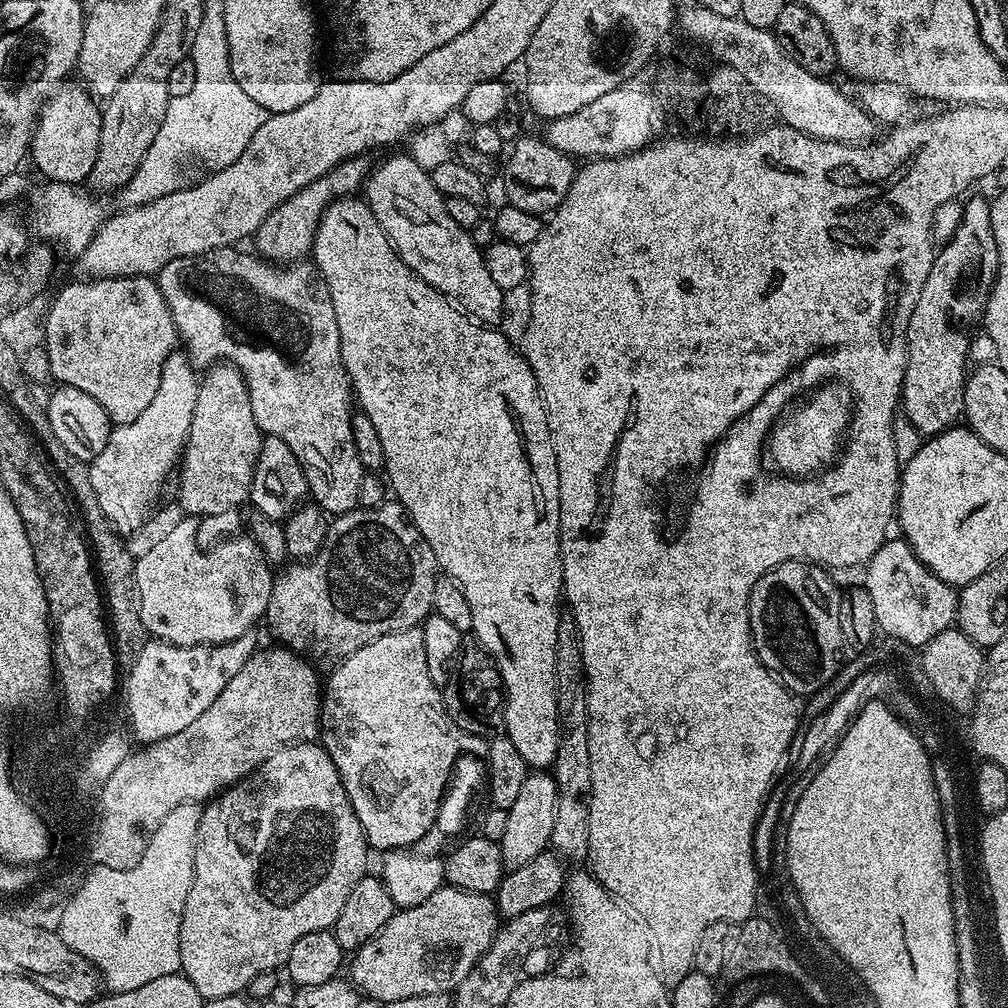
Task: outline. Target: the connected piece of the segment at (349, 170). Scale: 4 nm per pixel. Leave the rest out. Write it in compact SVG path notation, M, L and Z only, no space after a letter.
M367 155L351 156L338 166L334 166L322 178L310 182L298 194L286 198L258 226L254 237L255 251L265 260L273 262L296 262L307 257L312 250L312 243L320 225L325 208L334 200L342 200L359 193L363 189L370 171Z

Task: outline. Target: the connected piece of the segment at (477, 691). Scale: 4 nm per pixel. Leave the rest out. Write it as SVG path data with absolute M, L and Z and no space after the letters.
M461 643L460 655L452 663L452 672L442 689L444 706L462 730L485 738L499 736L504 727L504 683L488 653L479 643L471 643Z

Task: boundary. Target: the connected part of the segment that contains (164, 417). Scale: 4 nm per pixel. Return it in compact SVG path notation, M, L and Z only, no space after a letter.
M183 350L172 351L166 362L162 362L162 382L158 382L158 390L154 393L150 406L146 406L146 410L142 410L142 414L138 414L134 422L115 425L102 454L95 456L88 464L90 486L98 498L98 506L102 506L102 514L108 519L108 523L125 538L131 537L131 532L136 532L143 526L144 519L152 512L152 503L155 502L168 471L177 465L185 450L198 401L199 384L197 369L188 353Z

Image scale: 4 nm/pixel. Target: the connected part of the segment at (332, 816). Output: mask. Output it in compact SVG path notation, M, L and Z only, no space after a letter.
M293 742L277 748L276 752L270 754L270 758L266 758L266 762L262 762L260 767L254 769L249 776L242 777L242 779L232 785L231 788L225 788L223 792L213 796L211 800L203 805L200 813L200 821L198 822L196 849L194 850L194 878L192 879L192 889L190 890L190 894L186 894L186 906L182 910L182 926L180 927L180 933L178 934L180 972L187 980L194 982L194 990L198 990L200 996L204 997L205 1000L213 1000L214 998L226 998L227 996L243 993L245 989L247 989L250 981L254 978L258 978L258 974L283 969L290 958L290 950L294 950L294 942L298 942L298 938L302 938L302 934L322 932L331 929L333 925L335 925L338 914L342 914L342 906L346 906L346 898L350 898L350 890L354 890L356 883L359 882L369 871L368 855L370 855L368 839L364 837L364 831L358 822L358 814L354 814L354 806L350 806L350 798L342 786L342 778L334 766L330 754L324 749L324 745L319 742Z

